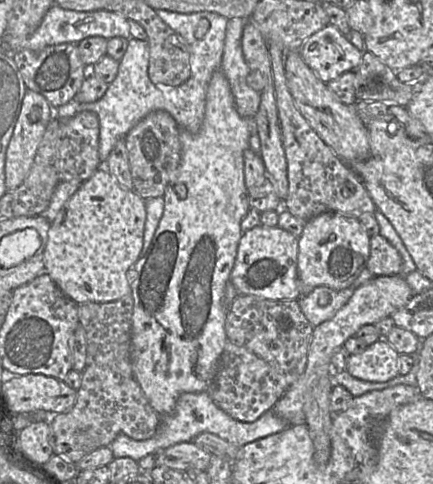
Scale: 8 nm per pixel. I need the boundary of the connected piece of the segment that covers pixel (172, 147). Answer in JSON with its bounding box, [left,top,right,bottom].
[125,110,181,200]

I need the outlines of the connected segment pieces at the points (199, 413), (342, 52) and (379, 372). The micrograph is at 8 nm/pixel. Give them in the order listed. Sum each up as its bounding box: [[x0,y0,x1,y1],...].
[[109,391,289,462],[299,24,363,84],[345,338,399,382]]

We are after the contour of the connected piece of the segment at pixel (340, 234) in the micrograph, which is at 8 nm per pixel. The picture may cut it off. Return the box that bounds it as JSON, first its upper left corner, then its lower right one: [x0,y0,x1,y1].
[297,212,370,297]

